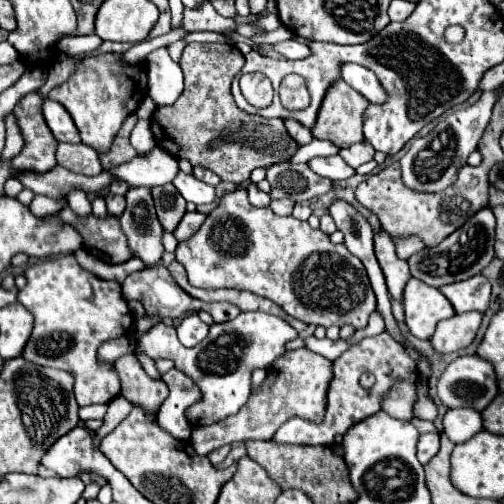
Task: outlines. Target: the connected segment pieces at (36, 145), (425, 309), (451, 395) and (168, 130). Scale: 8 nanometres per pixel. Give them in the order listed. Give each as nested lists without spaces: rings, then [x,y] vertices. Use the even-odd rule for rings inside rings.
[[[31,93],[19,99],[19,103],[13,109],[21,135],[25,139],[25,147],[21,155],[13,159],[13,173],[25,171],[25,169],[49,171],[57,165],[55,161],[57,141],[43,119],[41,103],[43,103],[43,97],[39,93]]]
[[[411,279],[403,297],[405,321],[409,331],[419,339],[431,339],[439,321],[455,315],[449,299],[437,289],[419,279]]]
[[[463,355],[447,365],[437,393],[449,409],[473,407],[483,411],[499,393],[495,369],[479,355]]]
[[[189,43],[181,57],[185,73],[185,91],[171,107],[159,107],[153,113],[151,129],[157,145],[173,157],[185,157],[191,165],[203,165],[217,173],[223,181],[243,183],[256,168],[268,168],[286,162],[299,145],[287,133],[283,119],[261,119],[237,109],[229,79],[241,71],[243,55],[227,43]]]

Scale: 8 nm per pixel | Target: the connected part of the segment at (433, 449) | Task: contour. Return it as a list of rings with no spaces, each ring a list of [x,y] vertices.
[[[425,433],[419,437],[417,443],[417,459],[421,465],[427,465],[431,457],[435,457],[439,451],[439,433]]]

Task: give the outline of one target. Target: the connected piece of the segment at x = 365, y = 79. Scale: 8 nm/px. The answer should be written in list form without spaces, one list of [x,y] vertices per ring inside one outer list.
[[[343,63],[343,65],[339,65],[339,71],[341,71],[341,79],[347,85],[351,85],[355,91],[359,91],[367,101],[371,101],[371,103],[385,101],[387,93],[379,85],[375,73],[369,71],[367,67],[361,67],[355,63]]]

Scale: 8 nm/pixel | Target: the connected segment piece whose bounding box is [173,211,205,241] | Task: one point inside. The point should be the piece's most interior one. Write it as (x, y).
(191, 222)

